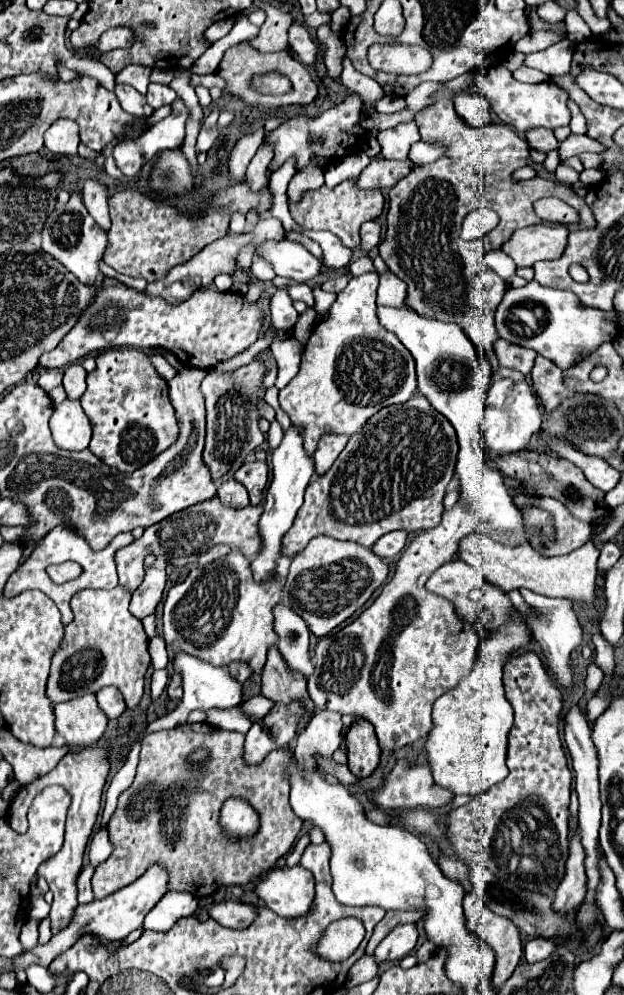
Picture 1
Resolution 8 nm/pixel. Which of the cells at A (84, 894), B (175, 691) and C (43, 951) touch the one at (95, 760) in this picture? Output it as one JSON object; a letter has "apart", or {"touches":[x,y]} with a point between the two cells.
{"A":{"touches":[76,885]},"B":"apart","C":{"touches":[70,922]}}

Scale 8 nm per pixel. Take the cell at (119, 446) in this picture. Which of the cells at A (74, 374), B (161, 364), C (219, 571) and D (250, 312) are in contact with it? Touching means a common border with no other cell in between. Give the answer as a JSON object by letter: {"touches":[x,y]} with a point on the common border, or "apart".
{"A":{"touches":[86,386]},"B":{"touches":[156,369]},"C":"apart","D":{"touches":[121,347]}}

